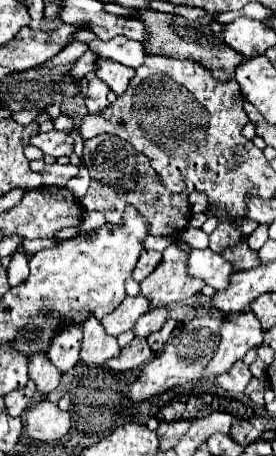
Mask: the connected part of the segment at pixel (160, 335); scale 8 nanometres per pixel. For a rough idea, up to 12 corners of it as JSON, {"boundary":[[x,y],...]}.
{"boundary":[[166,320],[162,330],[147,337],[150,348],[162,350],[174,328],[174,320]]}

